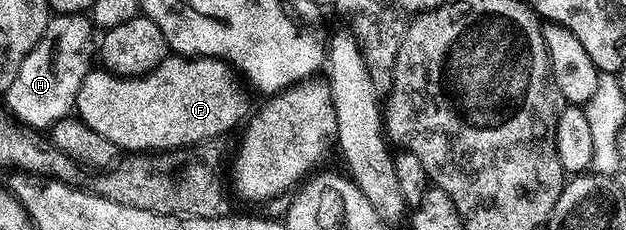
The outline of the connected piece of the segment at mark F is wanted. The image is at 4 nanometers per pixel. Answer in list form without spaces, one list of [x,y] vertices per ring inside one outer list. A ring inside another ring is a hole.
[[[171,53],[150,74],[142,75],[141,78],[120,78],[104,68],[91,69],[91,71],[86,74],[84,84],[81,85],[80,92],[77,94],[75,111],[79,118],[90,126],[92,130],[114,143],[117,149],[126,152],[144,152],[149,150],[148,148],[154,150],[178,150],[181,146],[194,146],[197,142],[206,142],[209,138],[218,138],[221,134],[228,133],[238,121],[241,123],[243,119],[251,113],[252,105],[250,106],[249,100],[246,99],[246,94],[242,91],[241,85],[243,86],[243,83],[240,81],[239,75],[231,63],[224,62],[220,58],[183,56]]]

